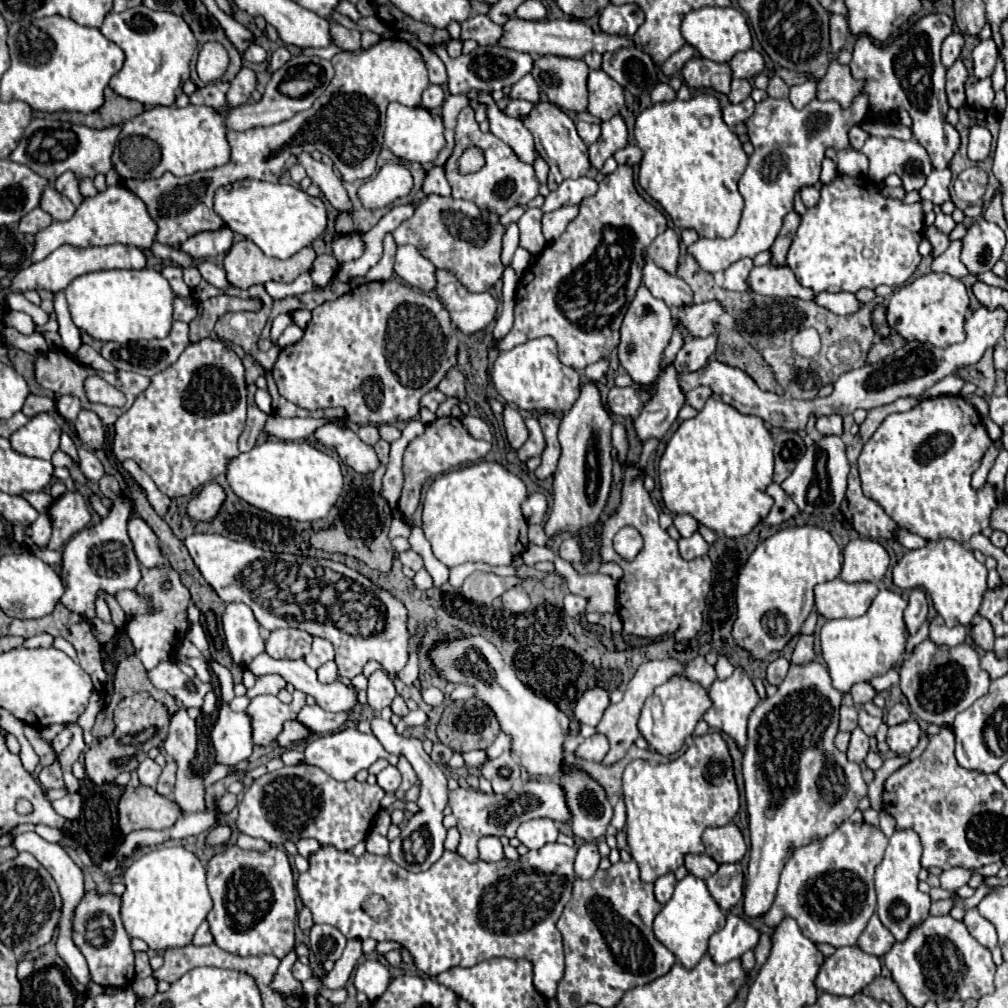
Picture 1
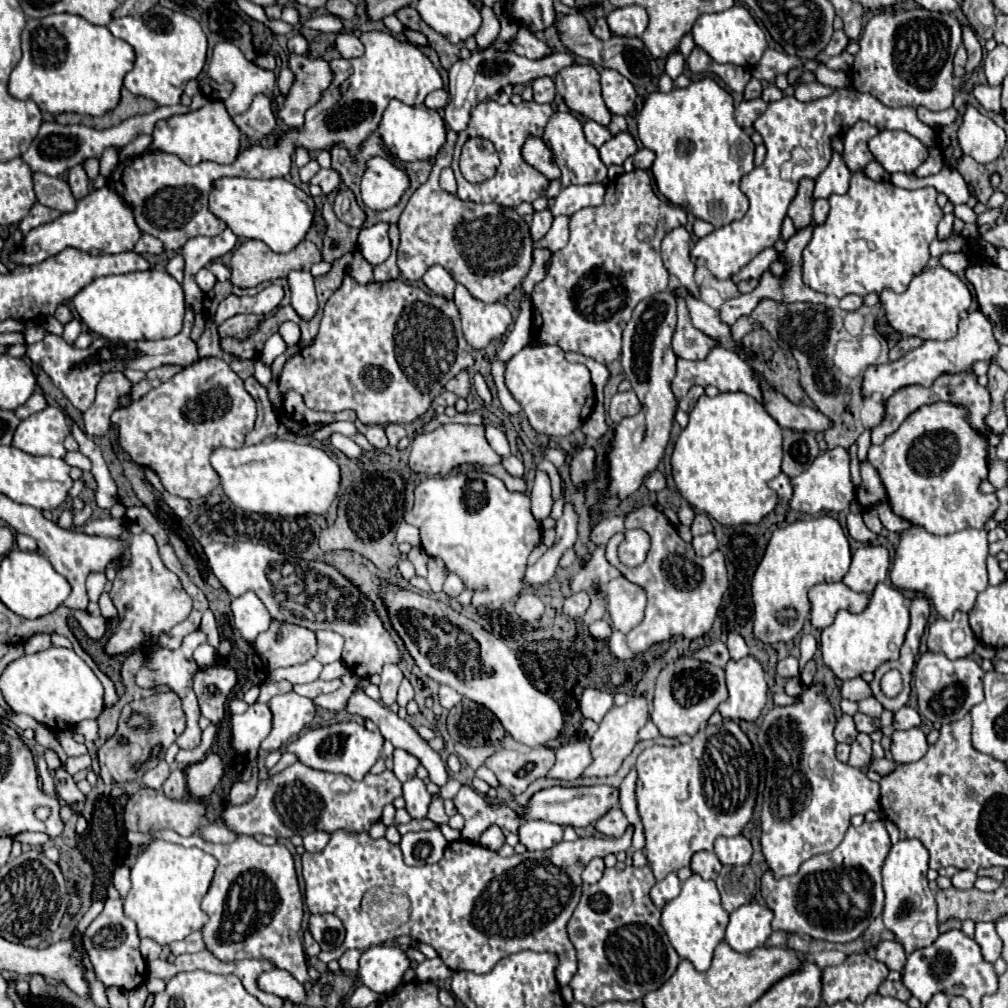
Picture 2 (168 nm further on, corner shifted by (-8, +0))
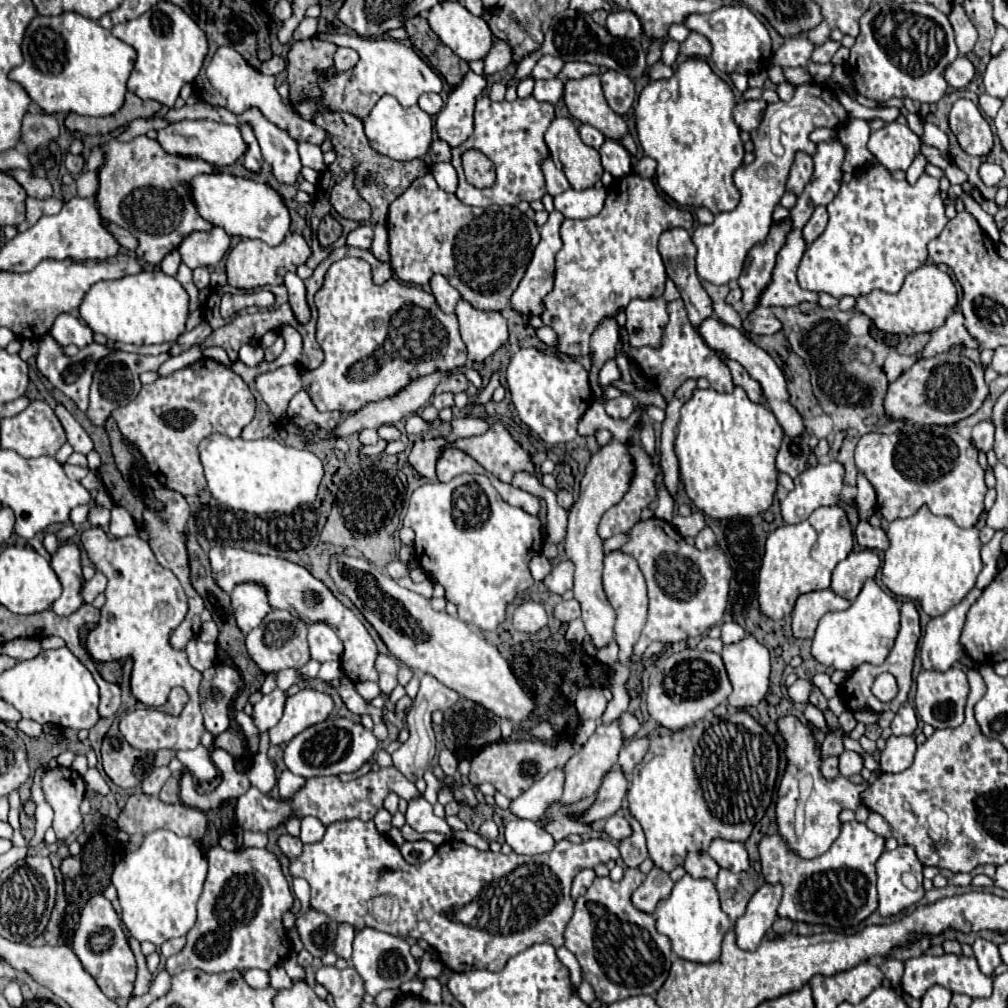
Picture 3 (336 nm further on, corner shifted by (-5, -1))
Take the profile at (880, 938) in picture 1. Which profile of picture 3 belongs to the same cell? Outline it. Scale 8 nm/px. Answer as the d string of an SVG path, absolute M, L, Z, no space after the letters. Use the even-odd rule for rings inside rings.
M887 959L883 965L881 965L881 971L883 975L891 981L893 989L897 989L901 985L901 975L903 975L903 963L897 961L897 959Z

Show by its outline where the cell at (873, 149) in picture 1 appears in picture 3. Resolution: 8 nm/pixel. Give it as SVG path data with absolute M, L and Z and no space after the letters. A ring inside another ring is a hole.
M887 123L885 127L871 131L869 151L875 159L891 171L907 171L915 155L919 153L919 137L905 123Z

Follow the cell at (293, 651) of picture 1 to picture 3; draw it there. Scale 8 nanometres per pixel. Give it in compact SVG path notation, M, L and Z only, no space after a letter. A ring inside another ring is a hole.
M271 611L261 625L257 625L253 631L247 633L245 637L247 651L251 659L257 663L257 667L263 673L277 673L281 669L301 669L309 661L309 645L307 645L307 625L299 619L293 617L289 611Z

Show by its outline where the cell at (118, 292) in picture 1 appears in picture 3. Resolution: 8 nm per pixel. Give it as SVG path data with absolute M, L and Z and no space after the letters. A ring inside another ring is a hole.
M141 271L137 275L121 277L115 281L99 281L85 295L81 317L95 331L109 341L121 341L131 345L155 345L175 341L185 333L189 317L189 295L183 285L165 275L163 271Z

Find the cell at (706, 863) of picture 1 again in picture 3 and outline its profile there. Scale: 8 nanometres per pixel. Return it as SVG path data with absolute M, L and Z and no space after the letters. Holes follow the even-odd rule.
M695 851L695 853L689 853L687 859L685 859L685 871L691 875L691 877L705 877L705 879L711 879L715 881L717 873L719 873L719 865L711 859L709 853L705 851Z

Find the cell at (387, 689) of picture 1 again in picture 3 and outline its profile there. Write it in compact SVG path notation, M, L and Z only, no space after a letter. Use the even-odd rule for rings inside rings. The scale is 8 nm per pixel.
M379 655L375 661L375 669L379 673L379 687L383 695L389 695L397 685L397 661L391 655Z

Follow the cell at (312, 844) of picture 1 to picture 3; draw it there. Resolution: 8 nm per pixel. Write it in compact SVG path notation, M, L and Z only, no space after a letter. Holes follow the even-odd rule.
M307 815L307 817L301 819L301 835L299 835L299 839L303 843L317 843L317 841L323 839L323 835L325 835L325 825L317 817Z

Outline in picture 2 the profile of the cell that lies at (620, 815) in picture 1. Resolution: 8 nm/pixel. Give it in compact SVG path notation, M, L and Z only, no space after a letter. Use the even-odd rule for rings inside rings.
M628 826L620 838L578 838L576 842L562 840L550 850L524 852L524 854L514 854L510 858L502 858L494 850L482 848L480 844L468 844L466 840L458 840L458 842L448 844L438 864L406 866L402 860L400 848L396 844L390 844L386 838L372 840L368 834L352 836L348 832L334 832L322 852L314 852L314 854L306 852L302 856L302 874L306 882L304 898L306 898L308 910L312 914L330 912L338 916L346 928L346 942L340 948L327 952L321 951L317 957L327 964L332 960L339 960L347 949L364 948L366 950L370 946L376 946L384 940L392 940L396 936L410 936L416 942L430 944L450 970L470 970L476 974L486 974L506 954L534 950L534 952L550 952L558 958L556 982L560 986L566 986L576 974L576 950L568 938L566 922L576 910L580 894L582 894L580 874L592 858L596 856L604 858L606 854L618 854L622 850L628 850L628 846L632 844L632 834L634 834L634 828ZM386 884L400 888L412 902L410 920L390 932L378 930L376 926L372 926L360 916L360 900L364 892L372 886L386 886Z

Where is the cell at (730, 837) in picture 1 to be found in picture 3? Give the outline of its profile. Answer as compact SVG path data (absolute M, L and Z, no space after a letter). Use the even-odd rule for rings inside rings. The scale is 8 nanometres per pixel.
M715 839L709 847L709 855L715 859L719 867L729 869L733 873L741 873L749 869L749 857L747 857L747 849L743 843Z

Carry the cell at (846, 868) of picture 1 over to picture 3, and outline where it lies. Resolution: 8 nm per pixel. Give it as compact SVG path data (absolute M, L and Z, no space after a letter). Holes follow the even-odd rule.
M859 821L841 823L841 833L833 845L813 859L801 859L797 853L787 849L785 839L779 833L765 835L759 841L765 881L783 885L779 917L829 925L833 931L855 927L877 909L875 861L883 851L885 839Z

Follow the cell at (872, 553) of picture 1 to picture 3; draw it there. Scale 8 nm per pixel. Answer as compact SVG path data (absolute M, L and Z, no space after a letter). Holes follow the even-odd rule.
M863 549L859 553L851 551L849 557L835 567L829 589L835 595L853 601L853 597L857 597L857 593L861 591L861 585L865 583L865 579L875 577L879 567L881 567L881 561L873 551L869 549Z

